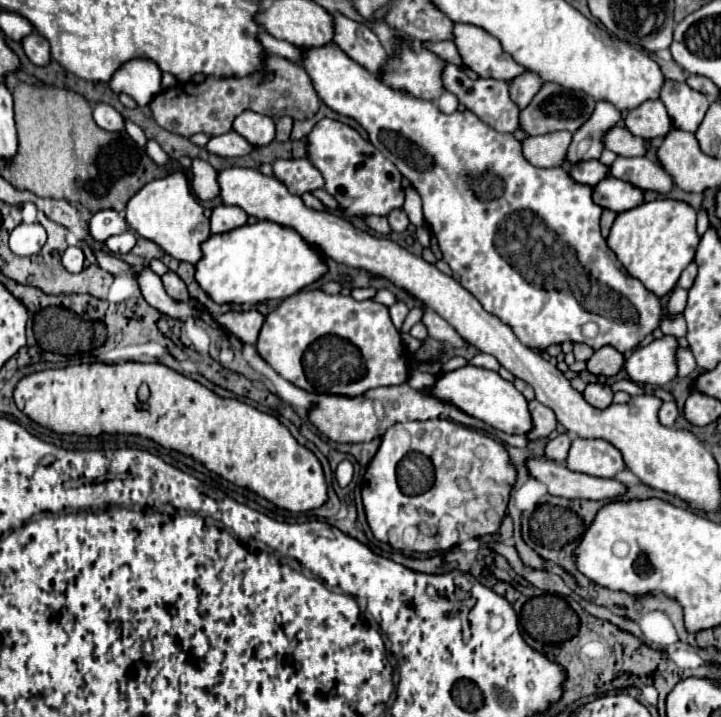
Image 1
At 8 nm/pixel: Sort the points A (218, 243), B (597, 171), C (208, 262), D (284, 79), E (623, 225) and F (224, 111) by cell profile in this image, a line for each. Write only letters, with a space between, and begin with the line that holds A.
A C
B
D F
E

